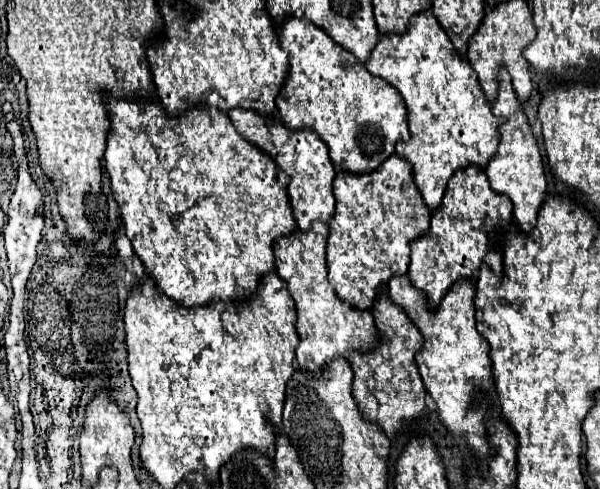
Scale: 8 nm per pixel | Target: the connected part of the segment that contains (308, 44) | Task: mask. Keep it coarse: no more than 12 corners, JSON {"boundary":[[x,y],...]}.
{"boundary":[[304,18],[276,24],[288,130],[336,170],[410,140],[400,92]]}

